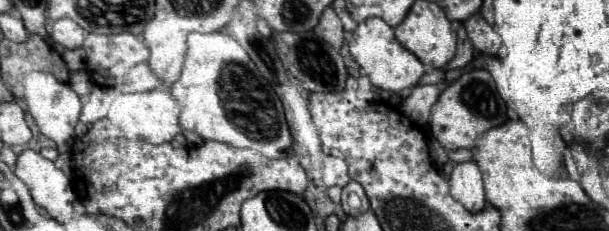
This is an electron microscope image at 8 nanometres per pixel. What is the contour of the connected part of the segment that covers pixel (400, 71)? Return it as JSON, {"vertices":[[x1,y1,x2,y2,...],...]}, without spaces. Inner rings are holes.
{"vertices":[[370,17,352,31,350,41,350,55,356,59,360,69,370,77,372,85,382,89,382,91,392,91,400,93,404,89,410,89,418,83,418,79,424,75,424,65,418,61,416,55,406,51,394,37,394,29,384,23,380,17]]}

